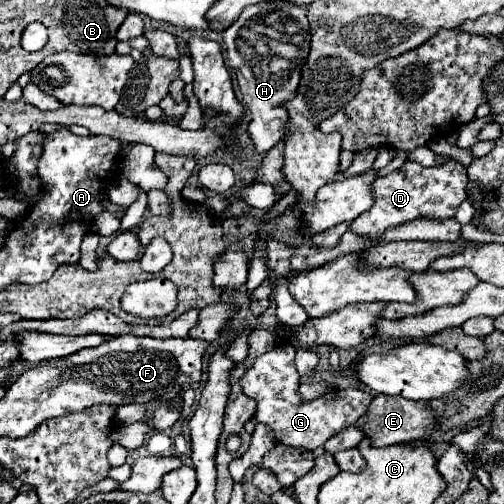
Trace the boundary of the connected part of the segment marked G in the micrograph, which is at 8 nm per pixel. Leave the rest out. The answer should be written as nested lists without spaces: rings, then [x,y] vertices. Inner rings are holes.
[[[289,344],[259,356],[253,362],[253,366],[247,368],[247,372],[243,374],[241,386],[249,398],[257,400],[255,420],[271,426],[271,430],[277,432],[277,442],[287,444],[287,446],[305,448],[305,450],[315,450],[317,446],[323,446],[341,428],[355,424],[359,416],[367,412],[367,406],[373,400],[373,396],[369,396],[363,390],[355,390],[355,388],[345,388],[345,390],[335,388],[327,392],[327,398],[319,398],[313,402],[301,402],[297,394],[299,376],[297,376],[293,358],[295,358],[295,348]]]

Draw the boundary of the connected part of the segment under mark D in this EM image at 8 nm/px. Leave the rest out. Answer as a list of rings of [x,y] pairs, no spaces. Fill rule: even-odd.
[[[409,160],[399,170],[383,178],[377,178],[377,182],[373,184],[375,204],[371,210],[359,214],[359,218],[351,222],[351,232],[363,234],[365,238],[379,238],[383,230],[413,222],[415,218],[443,220],[455,216],[457,204],[461,204],[467,198],[467,184],[467,170],[455,160],[449,160],[443,166],[435,168],[423,168],[421,164]]]

